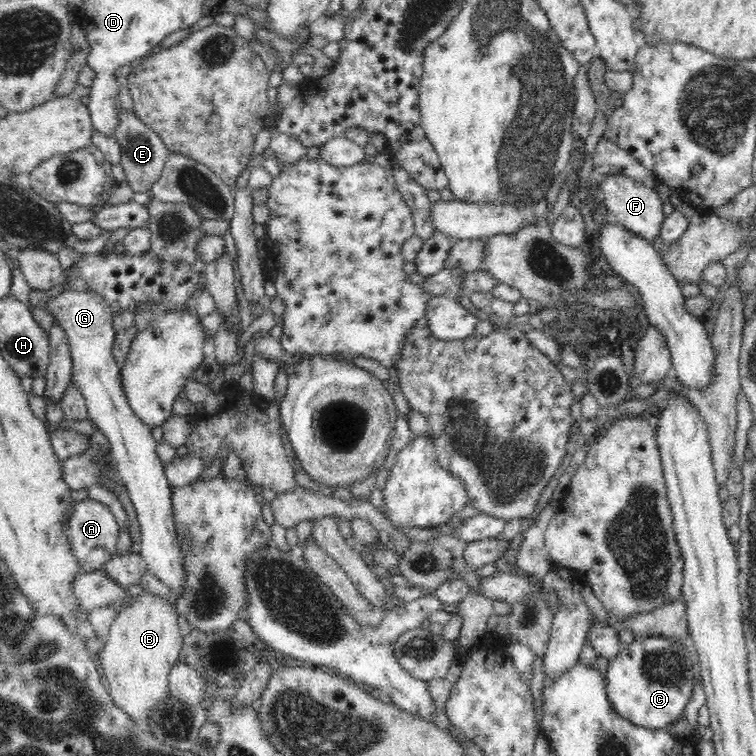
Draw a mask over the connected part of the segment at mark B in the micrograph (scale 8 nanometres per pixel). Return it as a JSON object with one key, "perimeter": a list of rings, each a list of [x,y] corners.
{"perimeter":[[[145,591],[142,596],[137,599],[130,599],[125,607],[117,614],[117,617],[114,619],[114,622],[109,628],[109,636],[104,640],[102,644],[99,657],[100,665],[103,668],[104,674],[110,684],[110,687],[107,687],[108,693],[112,695],[114,703],[116,706],[120,707],[123,711],[126,711],[130,715],[130,719],[136,721],[138,724],[142,724],[145,729],[147,729],[147,716],[149,712],[154,708],[156,703],[163,701],[164,695],[169,692],[169,674],[170,669],[177,663],[180,650],[182,648],[183,640],[180,635],[180,630],[178,629],[178,616],[180,615],[178,611],[174,610],[175,604],[170,603],[165,596],[155,596],[148,591]]]}

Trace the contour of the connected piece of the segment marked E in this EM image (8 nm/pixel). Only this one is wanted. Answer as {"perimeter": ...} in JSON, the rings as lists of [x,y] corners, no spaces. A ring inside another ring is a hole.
{"perimeter":[[[120,108],[120,115],[119,126],[113,135],[122,149],[120,163],[125,170],[127,182],[133,192],[148,192],[152,188],[152,184],[160,178],[170,152],[162,138],[138,119],[136,112],[131,113],[127,112],[126,109]]]}

